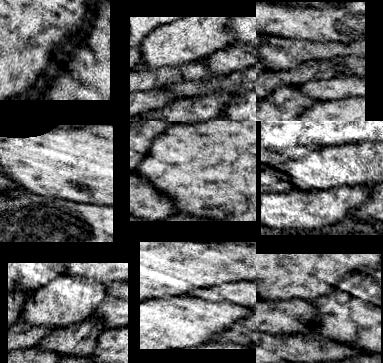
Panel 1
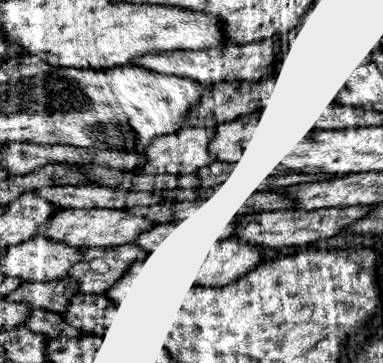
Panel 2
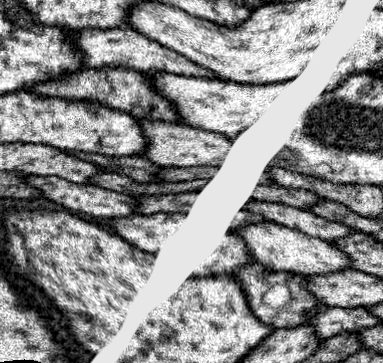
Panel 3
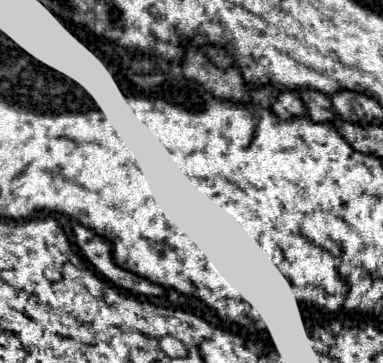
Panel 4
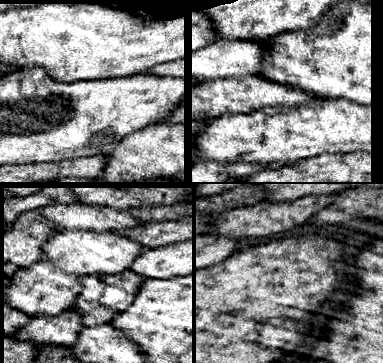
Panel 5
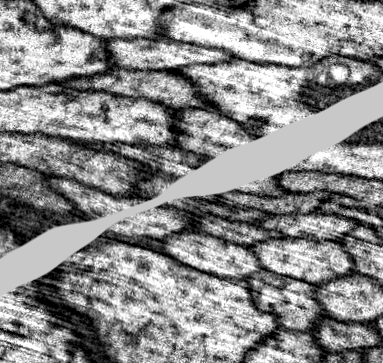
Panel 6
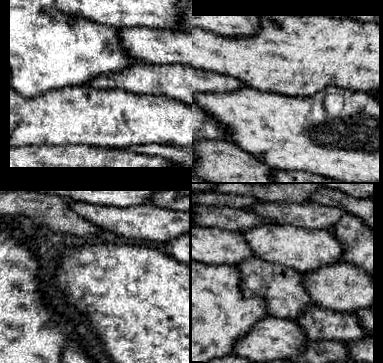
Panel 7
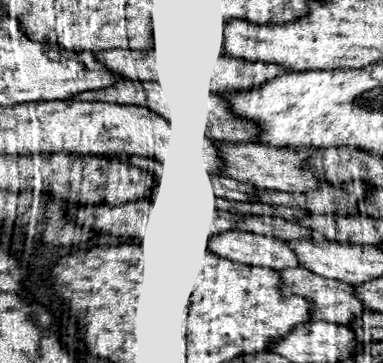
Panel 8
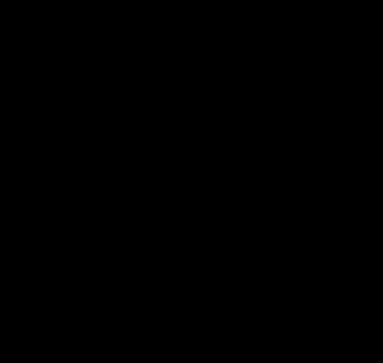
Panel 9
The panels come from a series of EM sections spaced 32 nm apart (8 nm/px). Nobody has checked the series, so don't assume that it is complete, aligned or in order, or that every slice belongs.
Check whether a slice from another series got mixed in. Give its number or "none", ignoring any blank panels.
4

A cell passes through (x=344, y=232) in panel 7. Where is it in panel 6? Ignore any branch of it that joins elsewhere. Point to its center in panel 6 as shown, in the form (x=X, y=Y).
(x=373, y=258)

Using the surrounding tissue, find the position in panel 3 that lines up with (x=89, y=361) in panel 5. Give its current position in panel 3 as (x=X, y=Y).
(x=306, y=359)

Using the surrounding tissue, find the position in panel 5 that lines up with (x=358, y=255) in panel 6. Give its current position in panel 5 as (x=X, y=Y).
(x=31, y=241)

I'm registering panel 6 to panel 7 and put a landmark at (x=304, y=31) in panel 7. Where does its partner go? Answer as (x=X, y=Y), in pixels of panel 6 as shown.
(x=304, y=7)

